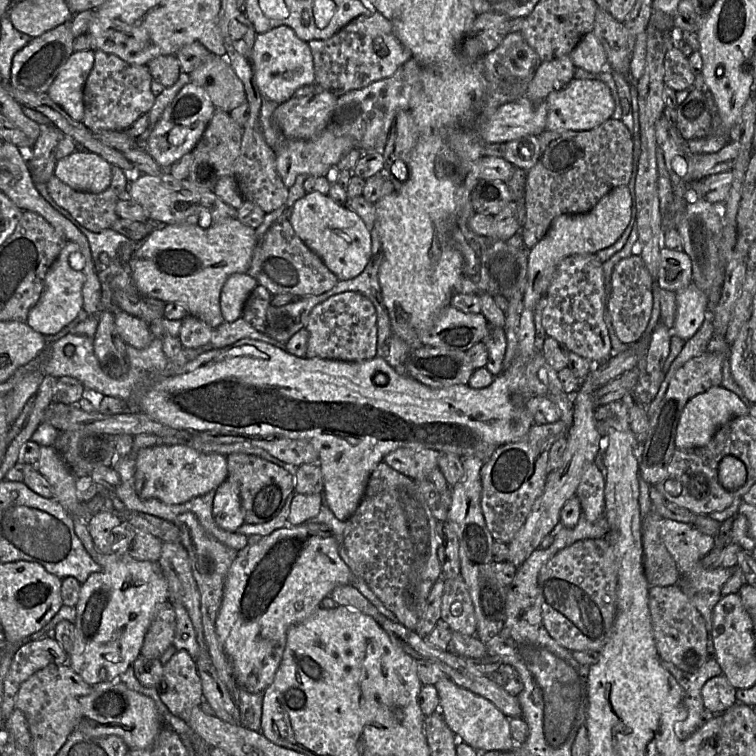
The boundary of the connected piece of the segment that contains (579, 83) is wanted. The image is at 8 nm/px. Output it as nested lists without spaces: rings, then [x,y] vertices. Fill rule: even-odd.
[[[572,79],[546,98],[548,115],[545,130],[587,131],[612,118],[615,103],[609,87],[598,79]]]

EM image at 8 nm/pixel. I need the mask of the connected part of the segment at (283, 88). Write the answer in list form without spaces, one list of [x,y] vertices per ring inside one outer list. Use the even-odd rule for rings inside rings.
[[[281,25],[268,32],[257,34],[252,61],[260,93],[264,98],[279,104],[293,97],[298,88],[315,83],[311,49],[289,26]]]

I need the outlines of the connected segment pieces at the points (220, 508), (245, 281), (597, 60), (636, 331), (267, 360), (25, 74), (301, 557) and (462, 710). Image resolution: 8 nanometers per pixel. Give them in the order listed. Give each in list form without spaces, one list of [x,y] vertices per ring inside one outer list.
[[[229,477],[215,491],[213,517],[228,532],[237,532],[245,523],[238,485]]]
[[[246,273],[227,278],[220,295],[221,313],[226,322],[242,317],[246,300],[258,285],[258,281]]]
[[[591,31],[585,34],[570,53],[570,58],[576,68],[598,74],[609,71],[605,50]]]
[[[632,255],[621,260],[612,273],[612,291],[607,300],[613,327],[618,339],[626,345],[640,340],[647,329],[653,309],[653,278],[640,256]]]
[[[617,187],[587,213],[556,217],[546,235],[528,251],[527,286],[523,296],[517,354],[510,366],[495,376],[488,387],[475,389],[460,384],[433,388],[397,372],[379,356],[364,361],[297,357],[269,343],[246,338],[224,348],[200,352],[178,372],[156,379],[137,398],[137,409],[178,430],[247,437],[273,436],[310,442],[319,454],[317,464],[323,475],[325,502],[336,518],[346,522],[361,503],[372,472],[388,453],[398,448],[427,448],[460,457],[475,455],[486,459],[497,447],[519,441],[529,433],[534,420],[526,409],[526,401],[533,397],[533,393],[526,381],[526,371],[537,354],[534,324],[537,304],[545,297],[562,260],[573,255],[595,254],[620,238],[630,224],[632,206],[628,187]]]
[[[71,20],[31,38],[13,57],[9,84],[15,89],[27,93],[47,93],[63,65],[73,51],[74,37],[71,32]]]
[[[301,524],[275,530],[238,552],[226,576],[215,629],[233,668],[238,688],[260,693],[273,682],[286,647],[288,630],[307,619],[340,585],[351,584],[352,571],[339,554],[339,544],[326,525]]]
[[[444,676],[436,684],[439,695],[439,712],[453,733],[478,752],[507,751],[517,744],[510,731],[509,718],[488,699],[455,684]]]

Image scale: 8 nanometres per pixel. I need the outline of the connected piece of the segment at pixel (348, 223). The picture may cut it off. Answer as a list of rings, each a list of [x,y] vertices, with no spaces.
[[[320,192],[306,193],[297,200],[289,221],[297,236],[310,248],[338,278],[357,277],[367,266],[371,256],[371,231],[359,215]]]

